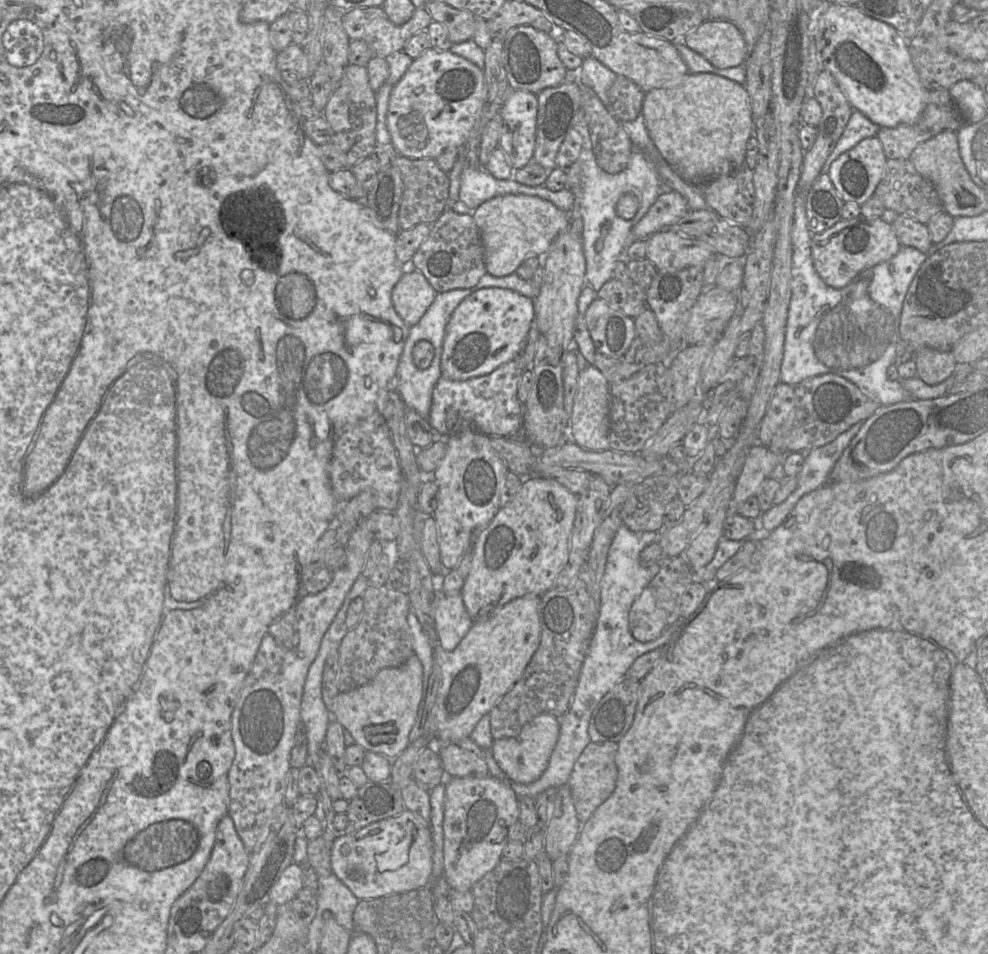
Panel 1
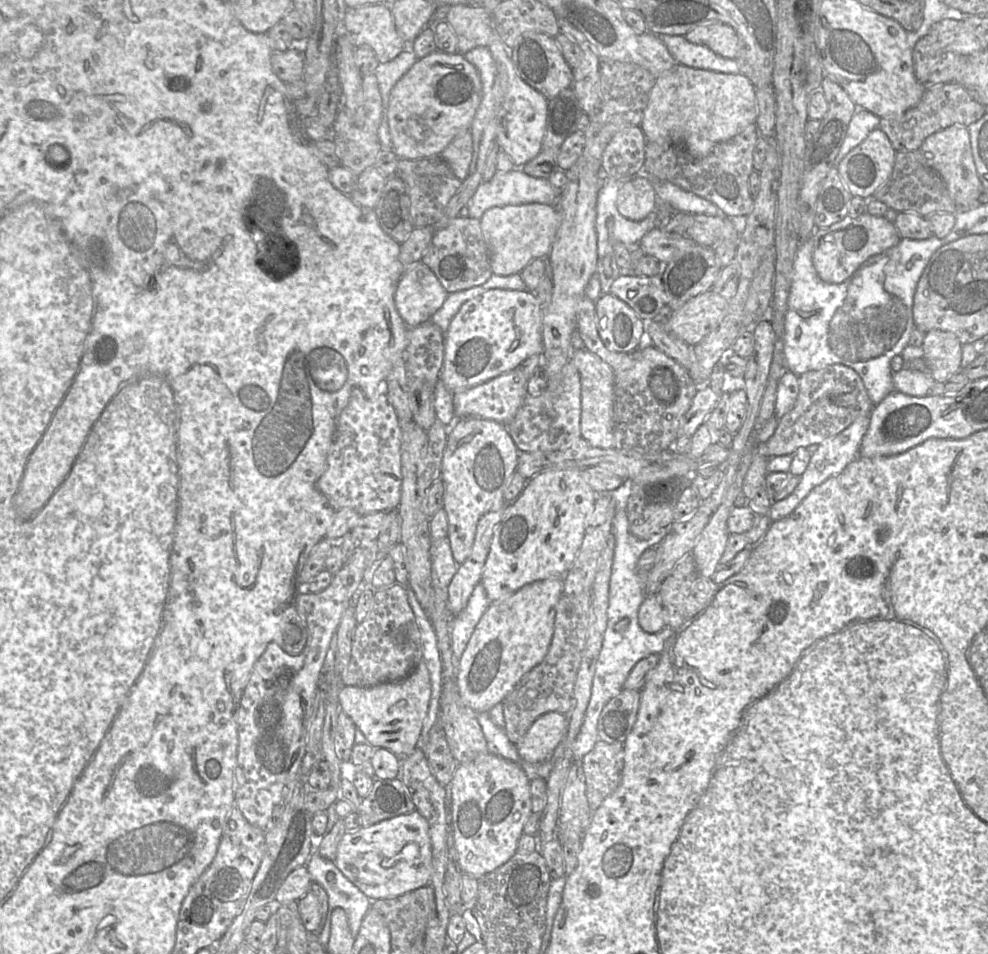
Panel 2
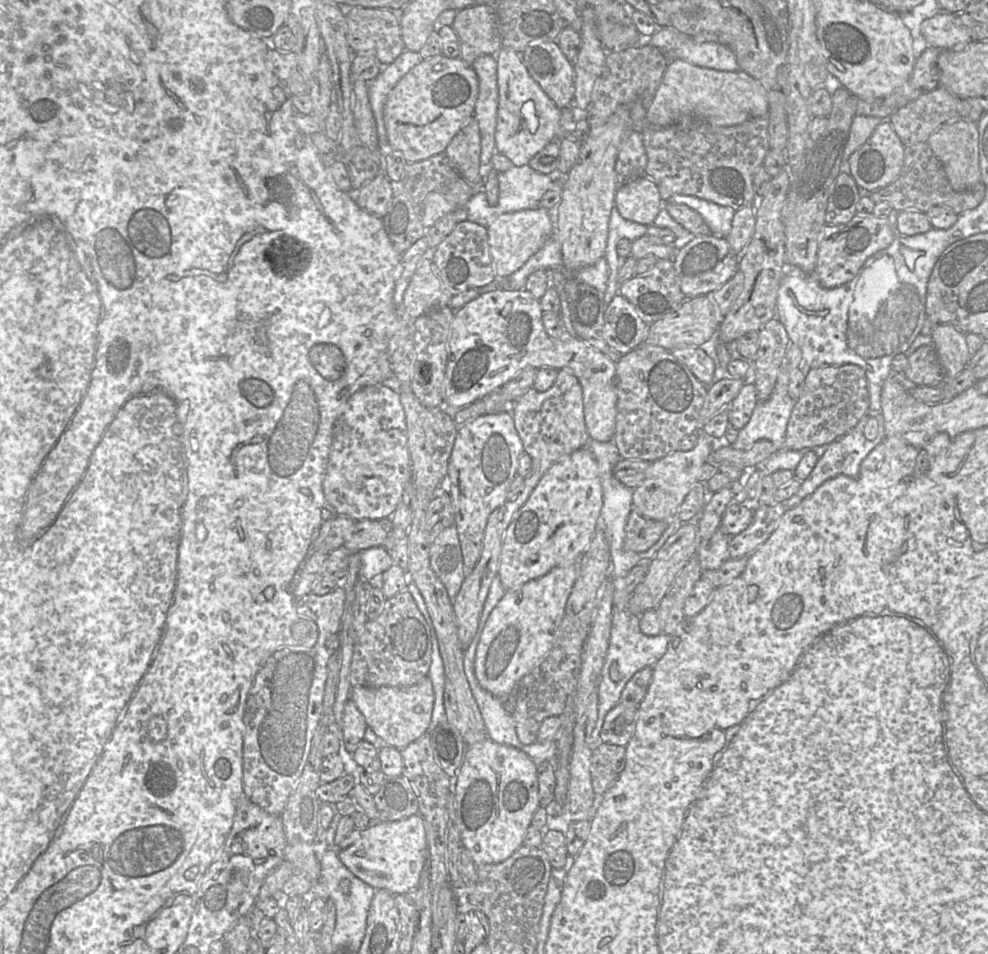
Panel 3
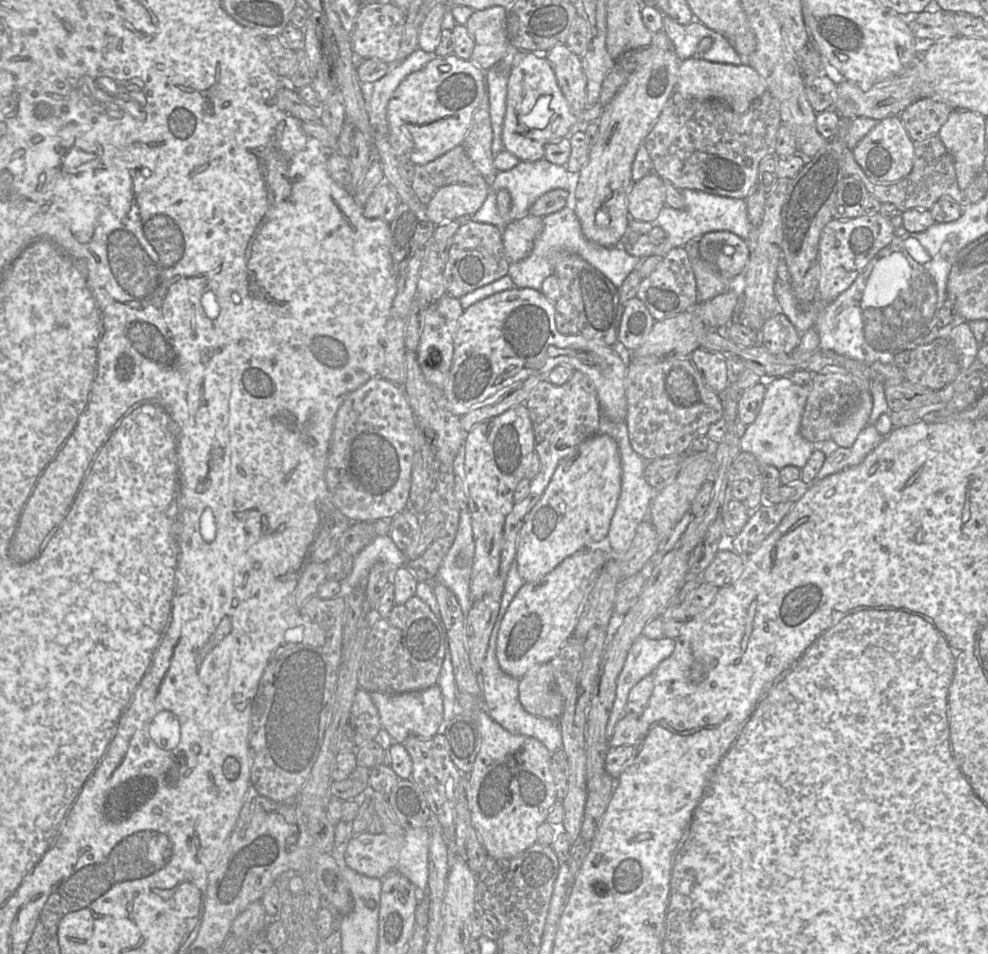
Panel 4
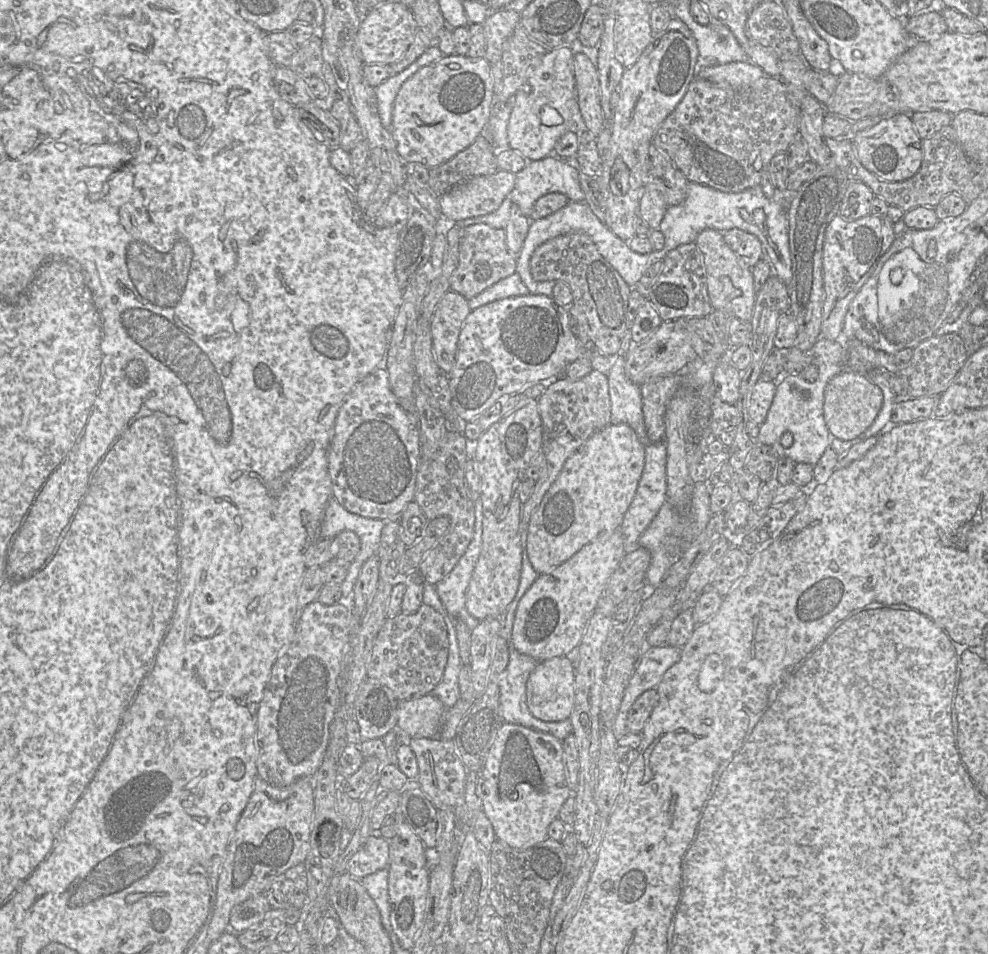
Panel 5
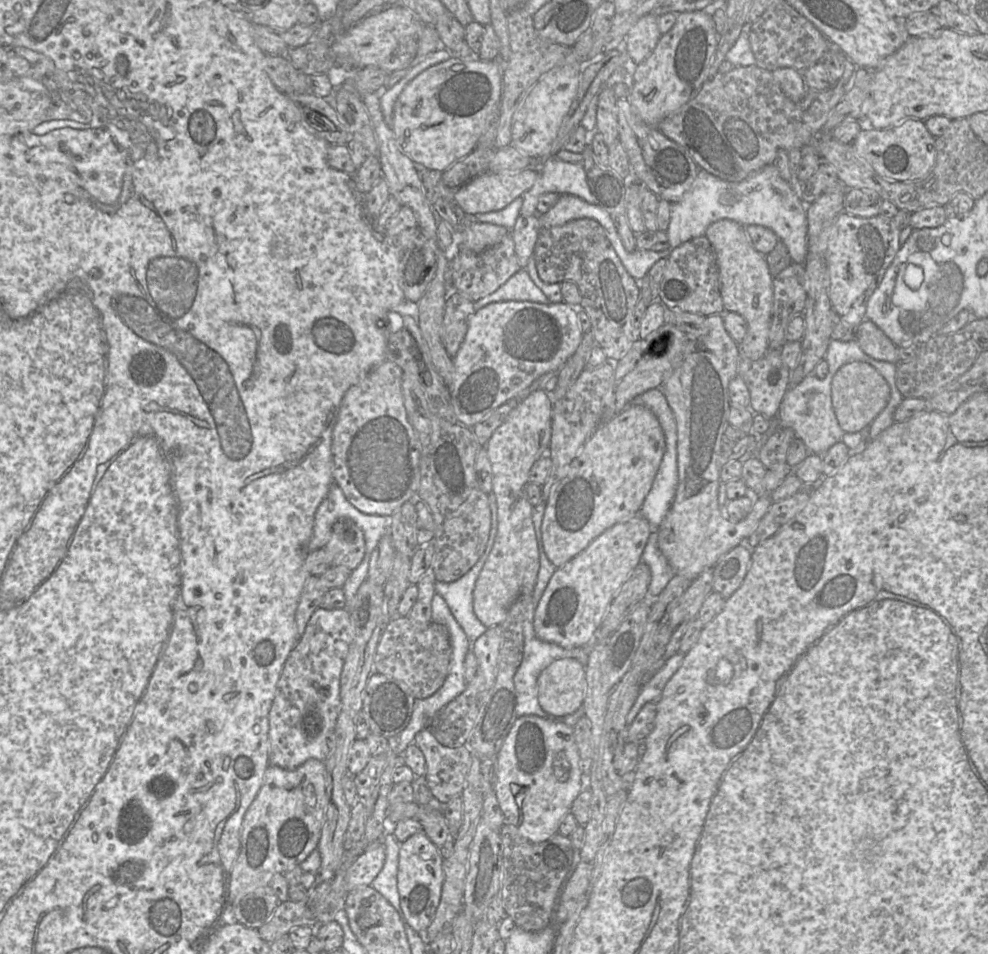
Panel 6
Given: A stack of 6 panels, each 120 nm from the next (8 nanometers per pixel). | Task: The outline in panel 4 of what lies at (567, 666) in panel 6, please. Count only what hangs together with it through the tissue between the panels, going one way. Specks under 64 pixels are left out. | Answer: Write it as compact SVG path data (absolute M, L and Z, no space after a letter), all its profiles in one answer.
M542 664L529 671L519 682L519 700L526 712L559 720L564 711L564 699L555 687L552 665Z

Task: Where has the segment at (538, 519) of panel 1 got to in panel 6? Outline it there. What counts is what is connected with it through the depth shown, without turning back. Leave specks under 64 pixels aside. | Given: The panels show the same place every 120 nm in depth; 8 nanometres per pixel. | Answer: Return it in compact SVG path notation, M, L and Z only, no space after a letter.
M629 405L594 431L564 477L553 487L546 504L541 525L542 543L555 567L579 555L607 529L639 513L665 447L665 436L657 417L640 405Z

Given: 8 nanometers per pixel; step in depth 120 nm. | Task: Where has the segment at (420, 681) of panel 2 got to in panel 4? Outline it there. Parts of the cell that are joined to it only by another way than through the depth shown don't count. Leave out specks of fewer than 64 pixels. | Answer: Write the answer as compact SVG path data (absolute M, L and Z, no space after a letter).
M437 684L416 692L399 694L369 693L378 709L382 728L390 734L396 743L403 744L409 737L428 740L443 727L443 699Z

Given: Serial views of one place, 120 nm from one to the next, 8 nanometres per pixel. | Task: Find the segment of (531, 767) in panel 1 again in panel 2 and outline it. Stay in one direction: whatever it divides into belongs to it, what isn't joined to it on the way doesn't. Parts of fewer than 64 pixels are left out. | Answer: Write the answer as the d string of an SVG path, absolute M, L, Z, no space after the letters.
M543 714L515 744L518 755L528 763L541 763L551 758L555 748L562 741L565 730L565 714Z

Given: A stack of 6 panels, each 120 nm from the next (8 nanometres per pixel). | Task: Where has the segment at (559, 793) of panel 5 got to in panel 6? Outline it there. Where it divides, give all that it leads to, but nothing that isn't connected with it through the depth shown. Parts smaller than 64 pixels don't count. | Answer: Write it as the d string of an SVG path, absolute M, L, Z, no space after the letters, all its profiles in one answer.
M532 715L519 717L513 727L511 728L509 734L507 735L501 749L496 755L493 790L497 797L500 809L505 818L504 824L515 826L518 830L518 833L523 838L532 843L539 843L548 840L551 836L558 833L558 828L562 818L567 813L570 813L573 801L581 793L582 775L583 773L580 766L580 756L574 738L574 727L568 726L564 723L552 722L539 716Z

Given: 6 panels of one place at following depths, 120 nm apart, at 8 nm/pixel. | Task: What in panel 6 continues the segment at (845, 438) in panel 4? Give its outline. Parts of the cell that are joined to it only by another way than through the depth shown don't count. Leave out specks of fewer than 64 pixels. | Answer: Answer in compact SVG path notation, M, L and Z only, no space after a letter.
M855 361L843 365L831 383L832 406L839 426L844 432L865 432L882 412L890 399L890 386L885 378L870 364Z

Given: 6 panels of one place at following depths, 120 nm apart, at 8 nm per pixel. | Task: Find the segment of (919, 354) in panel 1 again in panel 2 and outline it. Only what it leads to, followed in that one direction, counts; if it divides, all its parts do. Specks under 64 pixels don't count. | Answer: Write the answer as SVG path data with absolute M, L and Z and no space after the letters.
M931 330L921 345L927 373L935 382L943 382L962 370L962 344L955 334Z

